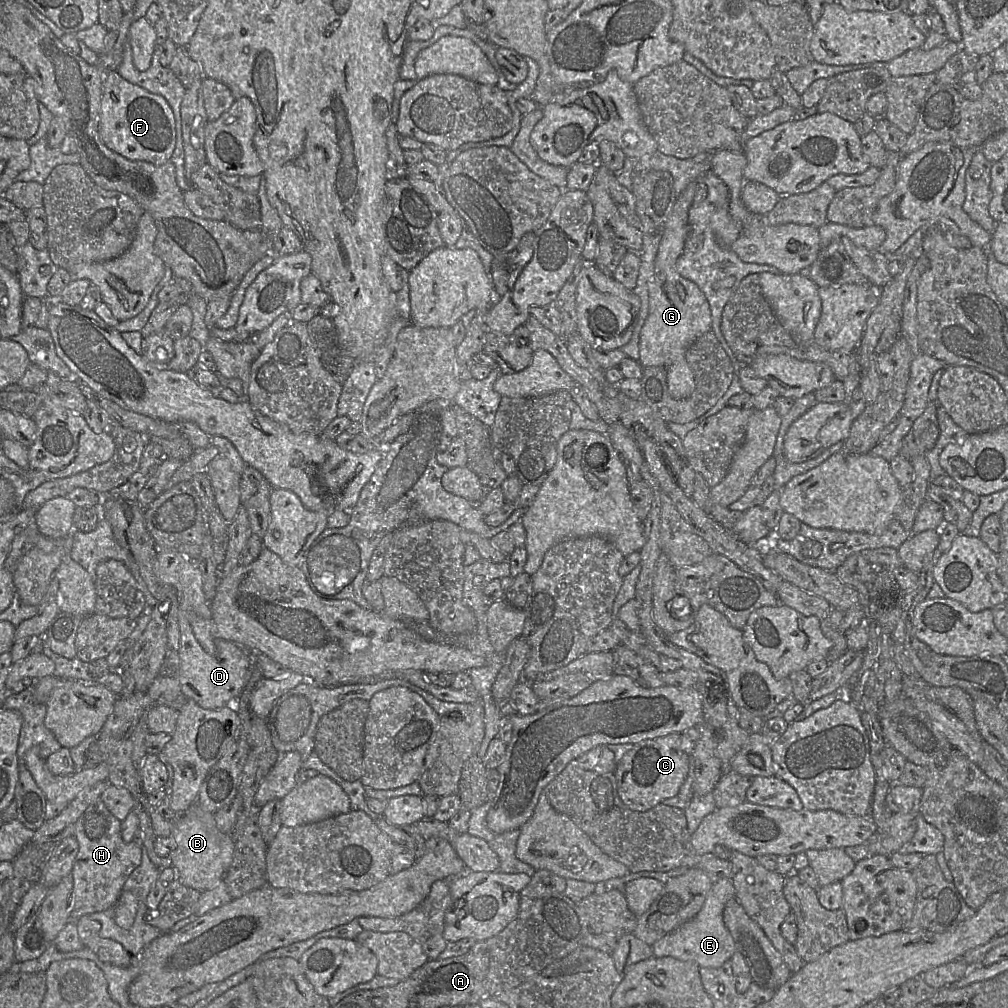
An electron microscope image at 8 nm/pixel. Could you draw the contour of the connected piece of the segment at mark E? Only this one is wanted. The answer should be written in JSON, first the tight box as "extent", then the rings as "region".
{"extent":[651,878,736,968],"region":[[[731,878],[715,881],[700,911],[692,919],[666,934],[651,946],[653,956],[671,956],[682,961],[693,961],[699,967],[718,968],[722,966],[731,959],[736,951],[735,941],[723,921],[725,905],[733,897],[735,897],[735,888]]]}

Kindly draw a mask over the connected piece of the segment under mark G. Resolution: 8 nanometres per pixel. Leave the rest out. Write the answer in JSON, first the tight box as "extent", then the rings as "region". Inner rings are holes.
{"extent":[639,181,711,399],"region":[[[697,181],[686,186],[676,199],[673,211],[661,230],[654,276],[649,285],[649,314],[641,329],[639,341],[640,364],[643,368],[665,367],[668,390],[675,399],[684,399],[693,393],[695,381],[685,353],[696,339],[711,330],[711,309],[705,294],[697,284],[676,271],[676,262],[688,236],[688,212],[696,191]]]}

